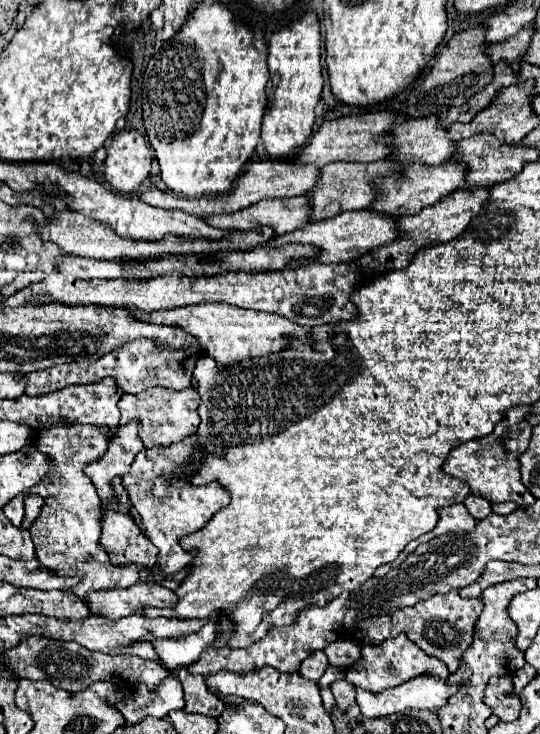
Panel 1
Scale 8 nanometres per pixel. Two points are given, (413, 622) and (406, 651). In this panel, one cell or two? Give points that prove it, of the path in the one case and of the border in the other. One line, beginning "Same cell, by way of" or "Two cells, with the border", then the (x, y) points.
Two cells, with the border (363, 645), (377, 646), (386, 640), (405, 634), (408, 640), (412, 640), (428, 656), (433, 656), (445, 662), (451, 673)

